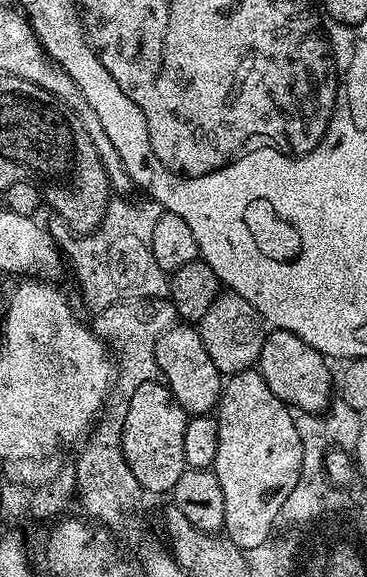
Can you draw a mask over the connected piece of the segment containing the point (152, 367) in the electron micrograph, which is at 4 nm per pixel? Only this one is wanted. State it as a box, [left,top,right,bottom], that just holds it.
[74,296,177,539]

